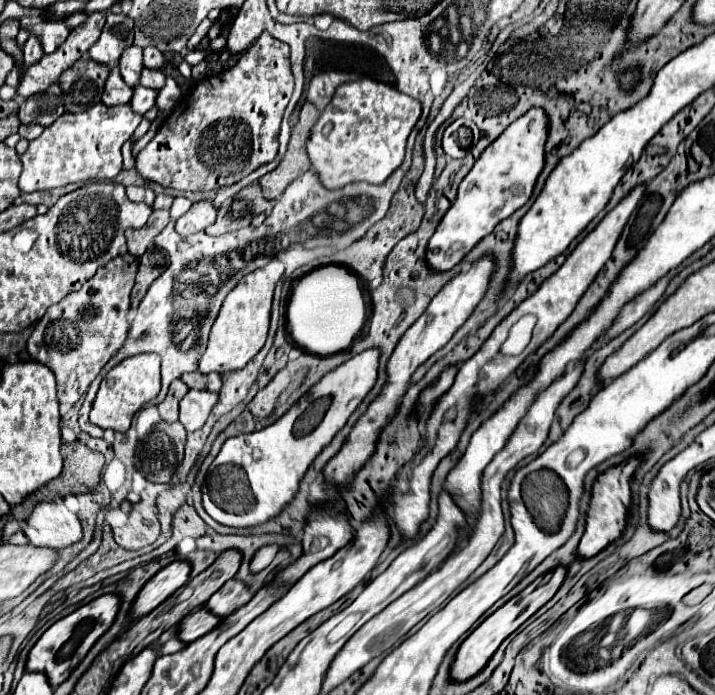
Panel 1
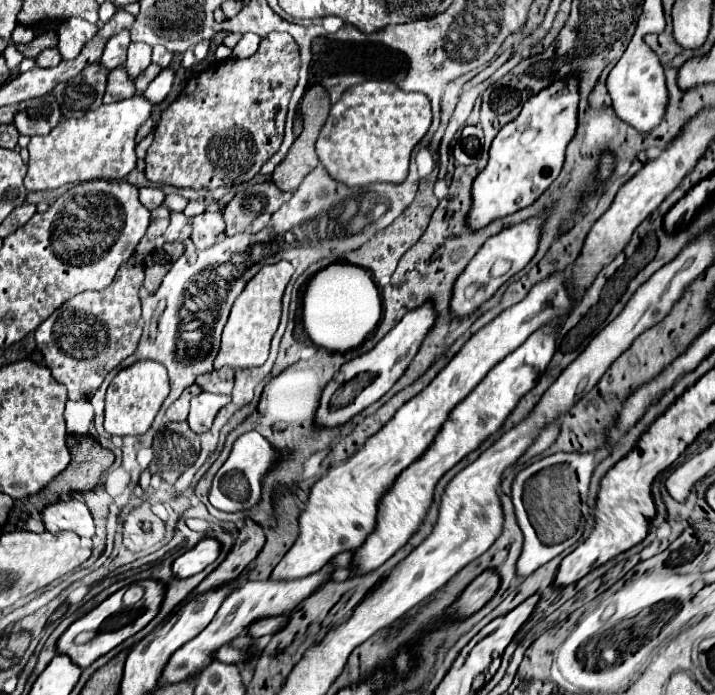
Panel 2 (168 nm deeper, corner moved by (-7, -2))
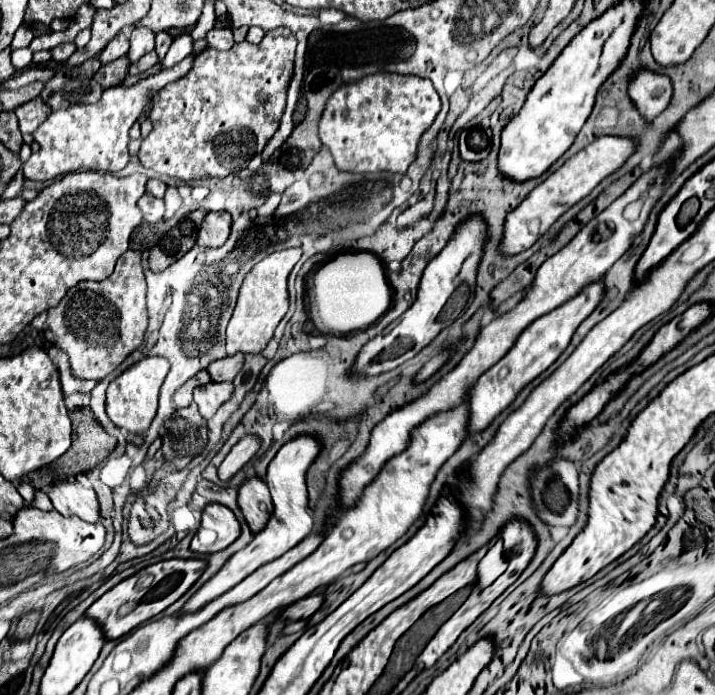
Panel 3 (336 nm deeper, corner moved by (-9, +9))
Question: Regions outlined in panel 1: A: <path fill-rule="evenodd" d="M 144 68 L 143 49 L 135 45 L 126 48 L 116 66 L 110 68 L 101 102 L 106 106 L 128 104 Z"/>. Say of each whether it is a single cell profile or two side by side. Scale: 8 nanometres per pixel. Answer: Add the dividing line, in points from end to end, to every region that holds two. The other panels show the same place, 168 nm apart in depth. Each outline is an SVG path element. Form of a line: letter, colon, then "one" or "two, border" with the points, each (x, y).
A: two, border (116, 66), (121, 77), (133, 88)

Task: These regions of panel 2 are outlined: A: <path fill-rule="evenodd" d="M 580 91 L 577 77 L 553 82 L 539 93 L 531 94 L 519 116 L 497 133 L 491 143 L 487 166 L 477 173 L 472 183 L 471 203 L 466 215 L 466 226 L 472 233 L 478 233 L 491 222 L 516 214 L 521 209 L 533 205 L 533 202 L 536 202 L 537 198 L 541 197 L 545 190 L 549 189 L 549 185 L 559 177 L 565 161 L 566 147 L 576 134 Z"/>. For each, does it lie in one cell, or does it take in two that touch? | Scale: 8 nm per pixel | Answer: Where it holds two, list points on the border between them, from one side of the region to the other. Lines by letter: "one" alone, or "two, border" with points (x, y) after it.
A: one

